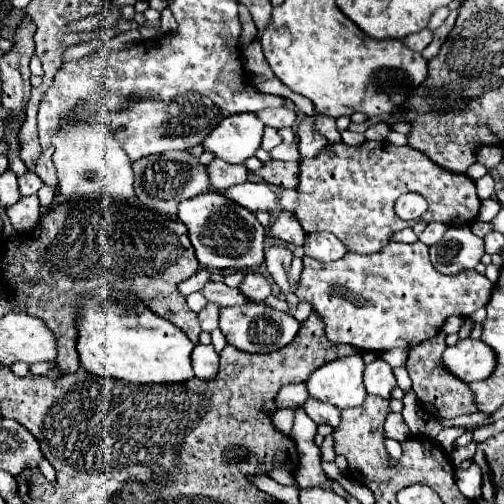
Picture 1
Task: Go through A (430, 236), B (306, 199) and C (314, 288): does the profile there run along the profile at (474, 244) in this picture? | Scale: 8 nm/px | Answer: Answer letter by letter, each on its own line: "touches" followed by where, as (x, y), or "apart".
A: touches (441, 238)
B: touches (459, 225)
C: touches (439, 271)

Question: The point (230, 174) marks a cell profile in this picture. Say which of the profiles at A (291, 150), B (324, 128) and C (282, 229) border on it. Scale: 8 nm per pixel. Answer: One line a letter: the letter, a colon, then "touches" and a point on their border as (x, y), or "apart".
A: apart
B: apart
C: apart

